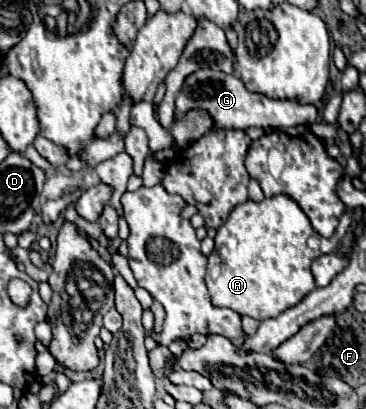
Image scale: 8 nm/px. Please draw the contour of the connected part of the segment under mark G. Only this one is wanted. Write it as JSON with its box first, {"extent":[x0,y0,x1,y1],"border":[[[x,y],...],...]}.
{"extent":[175,69,317,129],"border":[[[199,69],[191,73],[177,99],[175,99],[175,119],[185,117],[191,109],[203,109],[213,119],[213,129],[249,129],[249,127],[293,127],[293,125],[311,125],[317,121],[317,109],[313,105],[301,105],[289,99],[269,99],[259,93],[251,93],[245,89],[243,81],[233,73]]]}

